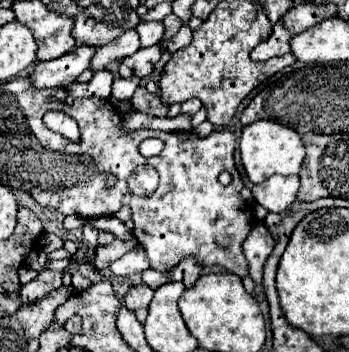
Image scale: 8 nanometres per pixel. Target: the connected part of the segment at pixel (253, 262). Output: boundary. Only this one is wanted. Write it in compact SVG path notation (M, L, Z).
M256 222L252 232L248 234L248 238L244 240L244 254L250 264L250 278L258 286L262 286L262 268L264 268L266 258L270 256L272 248L274 248L274 238L270 236L270 232L266 230L266 226L262 222Z

